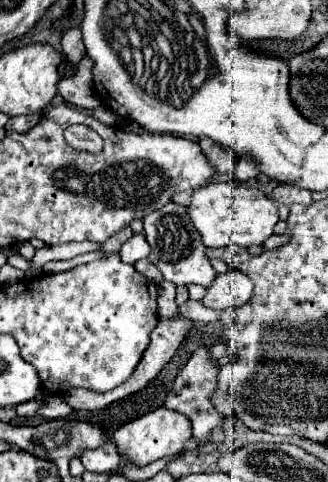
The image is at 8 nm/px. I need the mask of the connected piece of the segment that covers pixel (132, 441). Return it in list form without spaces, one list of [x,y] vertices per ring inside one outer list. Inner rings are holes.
[[[164,406],[136,418],[130,424],[124,424],[122,428],[118,428],[112,436],[118,452],[122,458],[130,460],[136,466],[146,466],[154,460],[166,458],[166,456],[176,456],[184,450],[186,442],[192,438],[192,426],[188,424],[186,416],[180,416],[178,412],[172,412]]]

